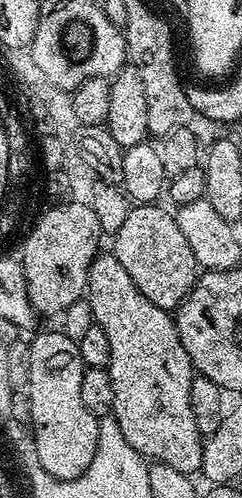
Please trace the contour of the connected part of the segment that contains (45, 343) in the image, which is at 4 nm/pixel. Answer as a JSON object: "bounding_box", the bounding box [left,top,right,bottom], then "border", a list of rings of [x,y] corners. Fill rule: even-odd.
{"bounding_box":[28,330,101,480],"border":[[[61,330],[55,332],[41,332],[34,340],[28,341],[29,345],[29,424],[31,437],[38,455],[39,466],[47,470],[47,474],[56,480],[74,480],[79,478],[91,466],[91,458],[95,458],[95,446],[99,442],[101,429],[99,417],[91,414],[87,406],[83,406],[83,374],[86,366],[79,355],[77,341],[67,337]]]}

